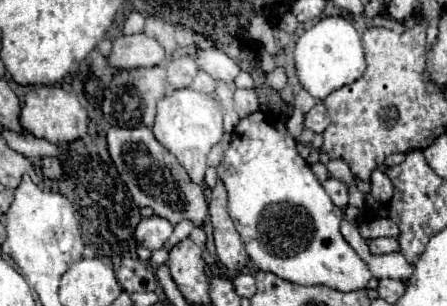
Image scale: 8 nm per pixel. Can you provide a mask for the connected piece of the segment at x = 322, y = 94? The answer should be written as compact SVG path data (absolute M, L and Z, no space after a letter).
M366 16L324 17L314 27L306 29L296 43L294 59L300 85L318 99L326 99L332 91L354 83L366 71L366 53L364 53L364 33L371 28L371 20Z

